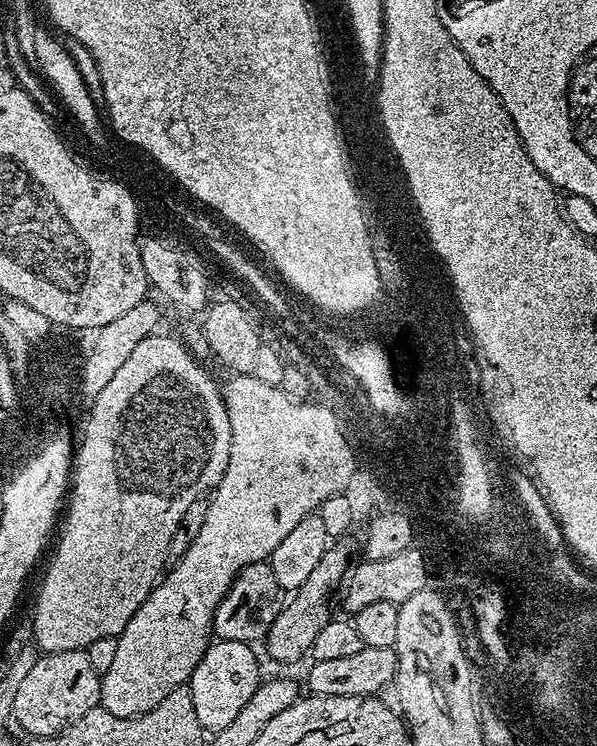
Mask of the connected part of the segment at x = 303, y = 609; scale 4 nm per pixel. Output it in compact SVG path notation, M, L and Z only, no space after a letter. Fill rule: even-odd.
M329 547L328 552L322 554L322 562L318 562L318 567L312 571L310 578L306 578L303 586L289 599L292 601L289 604L287 601L281 607L270 626L266 637L268 652L284 664L290 663L291 660L300 660L303 656L307 657L311 653L314 638L318 638L318 633L322 631L322 626L326 626L326 622L333 619L334 612L328 605L332 600L332 591L341 587L342 581L350 572L347 550L336 547Z

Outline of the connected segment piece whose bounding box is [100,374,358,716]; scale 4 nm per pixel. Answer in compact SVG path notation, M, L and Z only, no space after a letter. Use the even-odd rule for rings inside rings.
M232 374L229 377L229 380L222 384L222 391L224 405L230 414L230 430L232 431L230 462L226 466L226 474L216 483L215 489L211 493L208 509L206 510L206 522L202 522L202 530L198 530L198 536L194 538L194 542L190 542L186 554L182 554L173 563L176 565L173 568L171 565L161 575L156 587L152 589L152 593L144 599L142 606L136 608L134 618L130 618L130 622L126 622L126 626L116 637L118 651L114 657L114 662L110 665L110 670L106 670L102 674L100 704L106 710L110 710L111 713L119 716L137 716L143 712L149 712L151 708L158 706L158 702L162 702L162 698L166 698L166 694L170 694L176 688L187 685L191 681L193 670L198 666L202 654L207 650L214 636L212 630L214 610L218 606L218 602L222 602L226 590L230 590L234 578L246 566L267 561L271 557L274 546L278 546L278 542L282 542L282 538L286 538L286 534L290 534L290 530L294 530L294 526L298 526L298 522L302 522L302 518L313 515L319 509L320 504L326 502L326 498L343 493L347 489L351 476L358 469L358 457L353 452L353 443L346 438L344 425L341 423L340 417L327 403L312 404L313 402L292 400L280 386L255 374Z

